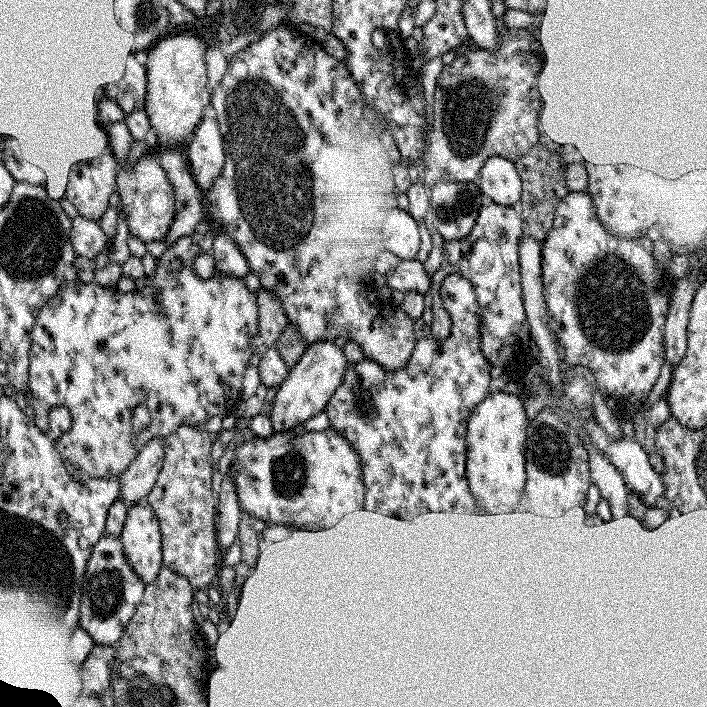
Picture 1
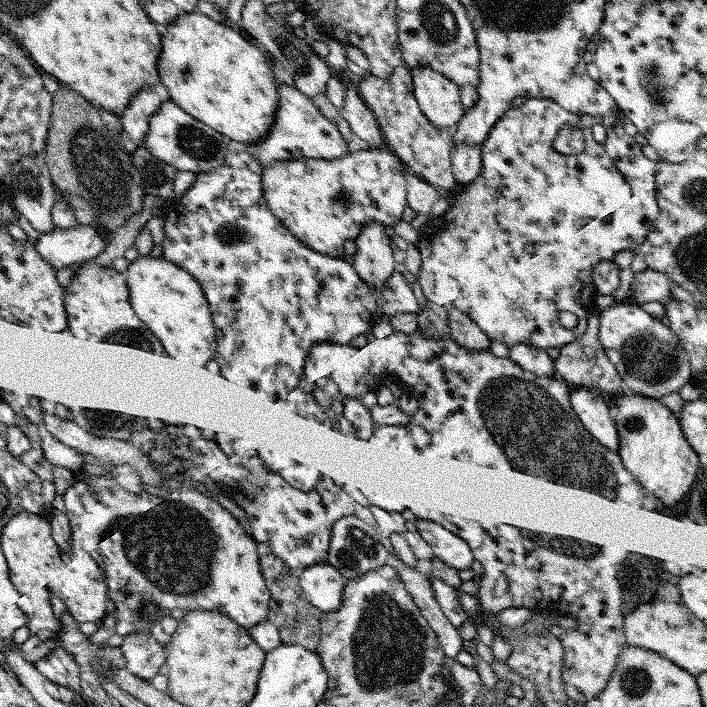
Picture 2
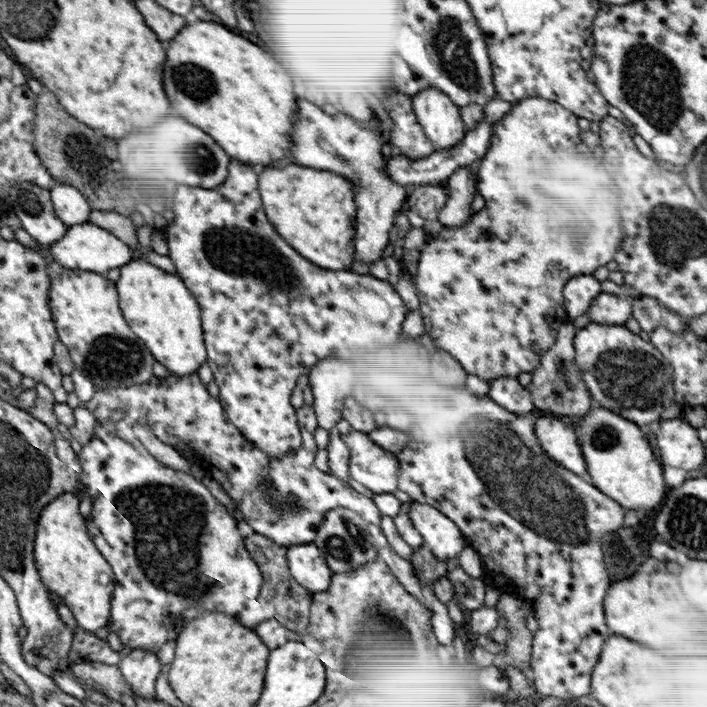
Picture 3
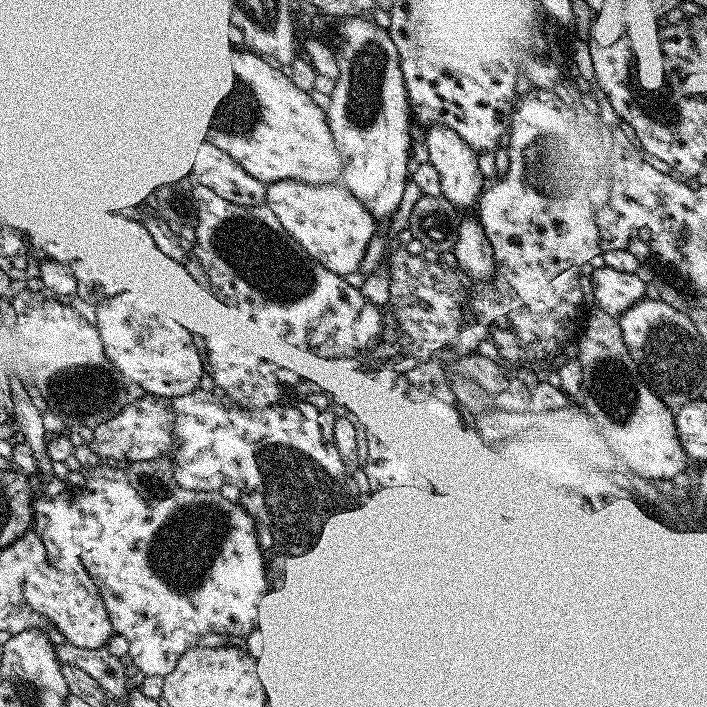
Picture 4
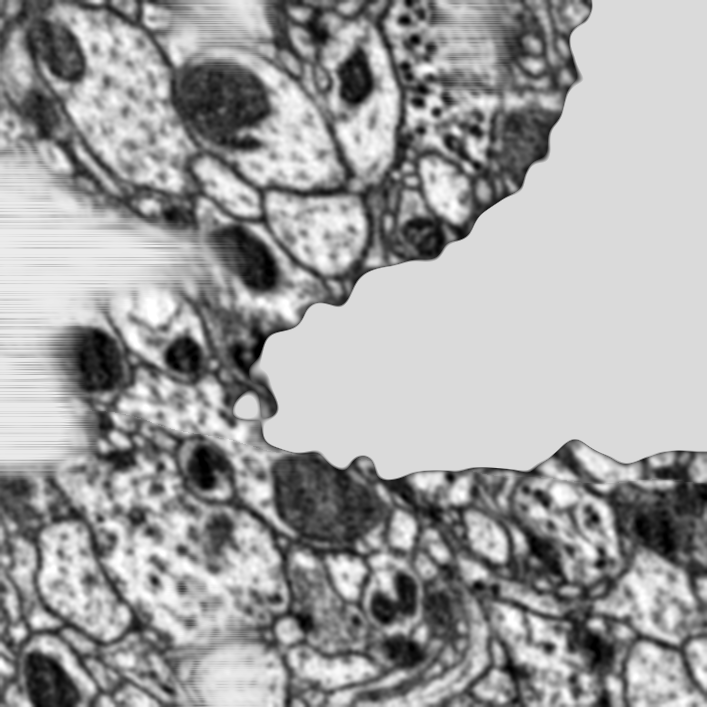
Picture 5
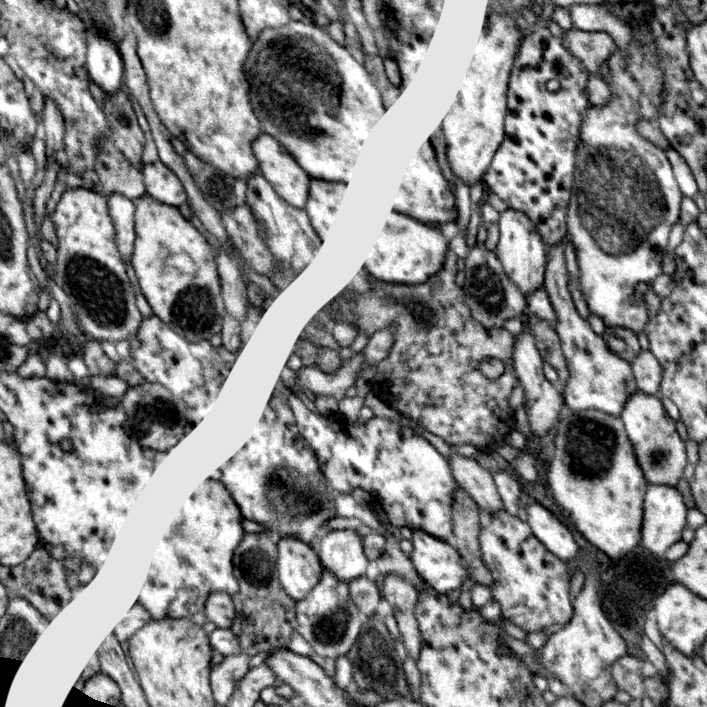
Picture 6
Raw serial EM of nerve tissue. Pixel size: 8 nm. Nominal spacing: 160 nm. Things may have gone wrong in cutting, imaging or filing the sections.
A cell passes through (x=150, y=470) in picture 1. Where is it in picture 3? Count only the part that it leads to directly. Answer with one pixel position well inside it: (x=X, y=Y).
(x=462, y=186)

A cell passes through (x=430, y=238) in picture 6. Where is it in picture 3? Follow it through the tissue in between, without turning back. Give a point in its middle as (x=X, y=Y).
(x=315, y=211)

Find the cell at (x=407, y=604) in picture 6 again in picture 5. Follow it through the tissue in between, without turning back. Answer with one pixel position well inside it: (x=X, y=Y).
(x=437, y=691)

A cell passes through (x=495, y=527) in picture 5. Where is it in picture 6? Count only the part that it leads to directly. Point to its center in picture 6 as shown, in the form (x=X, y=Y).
(x=437, y=562)

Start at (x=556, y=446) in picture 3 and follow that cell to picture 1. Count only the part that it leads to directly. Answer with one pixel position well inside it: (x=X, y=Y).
(x=205, y=151)

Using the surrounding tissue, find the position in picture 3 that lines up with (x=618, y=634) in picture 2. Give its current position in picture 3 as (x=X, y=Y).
(x=600, y=622)

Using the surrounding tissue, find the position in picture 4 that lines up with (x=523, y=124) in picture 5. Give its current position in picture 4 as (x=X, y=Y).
(x=537, y=121)

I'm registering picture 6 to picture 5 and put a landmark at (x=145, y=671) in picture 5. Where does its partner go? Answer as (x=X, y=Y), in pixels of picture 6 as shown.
(x=36, y=593)

